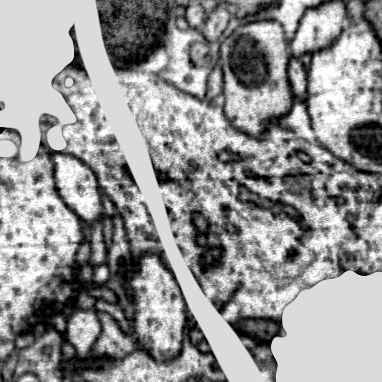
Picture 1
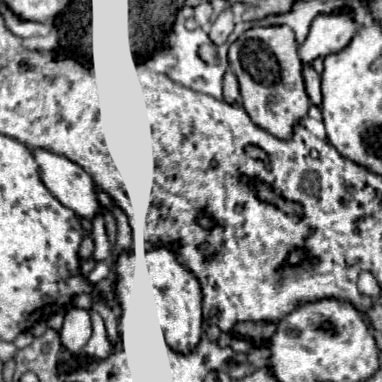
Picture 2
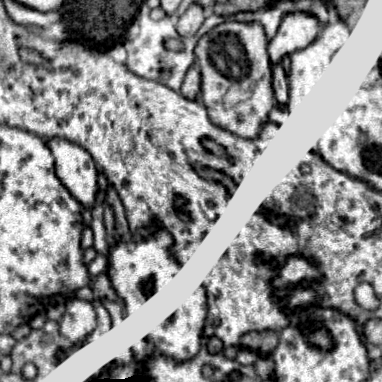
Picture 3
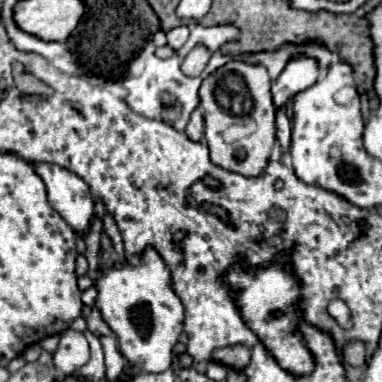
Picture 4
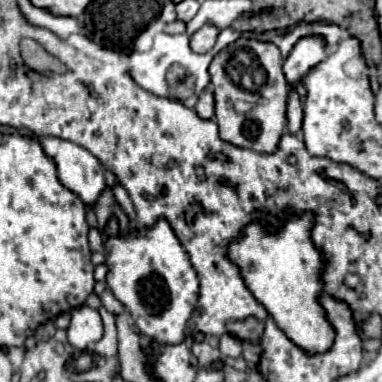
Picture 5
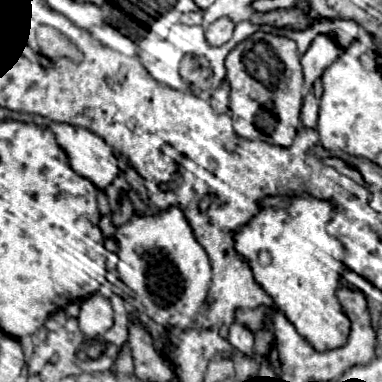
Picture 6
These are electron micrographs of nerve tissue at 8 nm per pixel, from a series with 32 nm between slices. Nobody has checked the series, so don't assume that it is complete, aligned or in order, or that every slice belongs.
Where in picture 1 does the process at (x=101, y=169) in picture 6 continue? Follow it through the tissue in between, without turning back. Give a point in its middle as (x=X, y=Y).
(x=77, y=184)

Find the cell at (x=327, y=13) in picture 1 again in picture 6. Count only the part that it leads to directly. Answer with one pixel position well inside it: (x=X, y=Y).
(x=324, y=51)

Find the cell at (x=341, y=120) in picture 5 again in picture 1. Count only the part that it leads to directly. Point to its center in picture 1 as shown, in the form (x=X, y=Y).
(x=345, y=99)

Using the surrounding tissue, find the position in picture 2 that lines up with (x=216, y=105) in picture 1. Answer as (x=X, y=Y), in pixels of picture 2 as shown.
(x=237, y=103)

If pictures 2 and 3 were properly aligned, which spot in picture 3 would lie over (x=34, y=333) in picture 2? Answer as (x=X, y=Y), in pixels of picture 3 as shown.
(x=33, y=324)

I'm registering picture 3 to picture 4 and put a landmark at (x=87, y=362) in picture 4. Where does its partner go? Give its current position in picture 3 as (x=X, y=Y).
(x=93, y=330)

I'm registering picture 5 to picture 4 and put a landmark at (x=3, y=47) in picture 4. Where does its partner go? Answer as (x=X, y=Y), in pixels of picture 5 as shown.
(x=12, y=25)

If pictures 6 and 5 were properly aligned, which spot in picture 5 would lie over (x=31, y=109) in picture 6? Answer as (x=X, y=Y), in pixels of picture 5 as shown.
(x=16, y=122)

